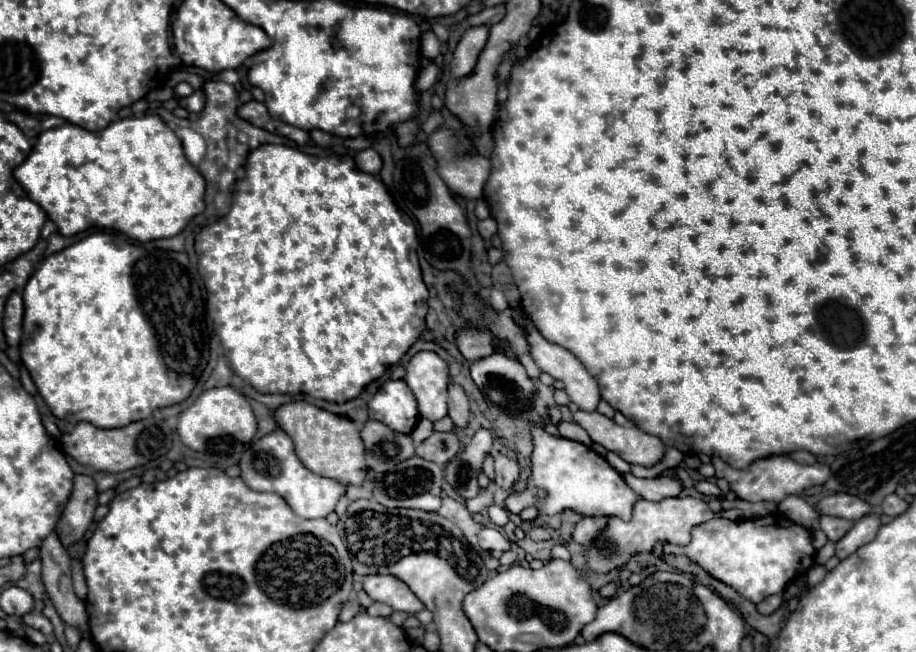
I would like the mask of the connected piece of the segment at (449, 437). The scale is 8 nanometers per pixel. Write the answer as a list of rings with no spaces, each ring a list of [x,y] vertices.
[[[449,431],[449,433],[433,433],[429,439],[419,443],[415,451],[417,451],[419,457],[423,457],[427,461],[445,465],[457,455],[459,439],[457,439],[457,435],[453,431]]]

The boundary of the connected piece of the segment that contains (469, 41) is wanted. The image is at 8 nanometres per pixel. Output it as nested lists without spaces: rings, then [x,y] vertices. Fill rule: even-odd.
[[[471,27],[463,33],[463,37],[453,53],[451,65],[449,65],[453,79],[467,77],[475,71],[475,63],[481,55],[485,43],[487,43],[487,27]]]

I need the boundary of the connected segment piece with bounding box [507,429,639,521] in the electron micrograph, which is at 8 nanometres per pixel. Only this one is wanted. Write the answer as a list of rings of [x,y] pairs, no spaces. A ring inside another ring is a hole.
[[[545,429],[533,431],[533,475],[529,479],[529,485],[523,493],[507,497],[507,509],[511,513],[521,513],[529,505],[537,505],[541,513],[555,515],[563,509],[573,509],[581,515],[605,515],[605,517],[619,517],[623,521],[631,519],[633,503],[639,499],[629,485],[623,481],[623,477],[605,461],[605,457],[597,455],[591,447],[569,441],[569,439],[555,439]],[[543,487],[547,489],[547,499],[535,501],[535,491]]]

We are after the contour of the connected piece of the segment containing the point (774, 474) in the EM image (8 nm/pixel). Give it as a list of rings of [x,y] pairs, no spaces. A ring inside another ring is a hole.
[[[775,455],[775,457],[767,457],[767,459],[759,459],[755,461],[751,467],[737,471],[731,465],[727,465],[723,459],[713,457],[713,467],[715,467],[715,477],[723,477],[727,479],[727,483],[731,485],[731,491],[745,501],[773,501],[773,503],[781,503],[787,495],[803,495],[805,489],[815,487],[815,485],[823,485],[831,471],[827,465],[799,465],[787,457]]]

